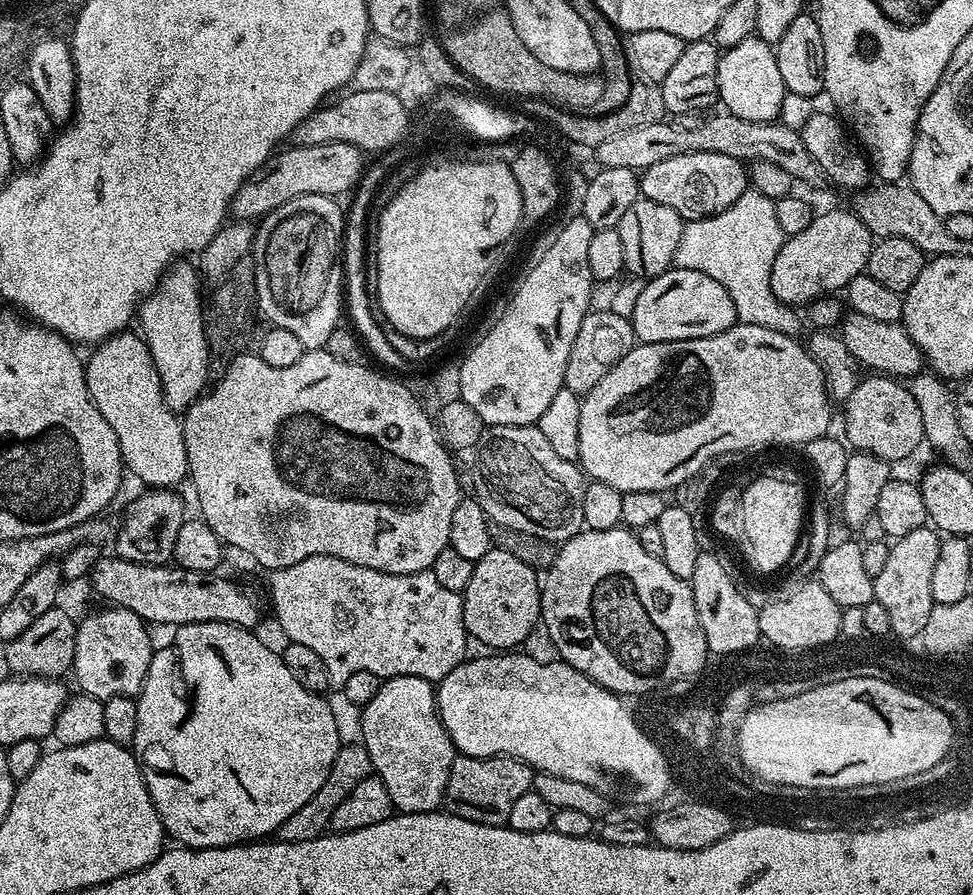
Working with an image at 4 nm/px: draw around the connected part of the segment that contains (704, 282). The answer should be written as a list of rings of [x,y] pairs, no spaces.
[[[675,266],[645,283],[630,319],[636,339],[642,344],[697,340],[718,334],[737,323],[736,307],[726,289],[698,270]]]

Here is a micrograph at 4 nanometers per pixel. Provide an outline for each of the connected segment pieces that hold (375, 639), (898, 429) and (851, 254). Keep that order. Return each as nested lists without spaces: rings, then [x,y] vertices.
[[[315,556],[314,558],[302,558],[302,562],[294,562],[294,566],[277,568],[269,576],[272,577],[268,580],[268,596],[272,599],[272,612],[276,615],[276,624],[284,631],[283,639],[289,644],[307,646],[309,650],[314,650],[314,654],[318,654],[318,658],[322,658],[323,664],[326,665],[329,685],[343,686],[346,678],[350,678],[350,674],[358,674],[358,670],[370,670],[370,674],[381,678],[413,676],[439,682],[465,659],[470,637],[464,631],[464,597],[454,590],[446,590],[444,587],[438,586],[438,578],[434,578],[434,574],[430,570],[399,576],[398,574],[370,570],[366,566],[354,566],[342,558]]]
[[[868,374],[864,380],[857,379],[854,394],[843,401],[844,433],[843,439],[855,451],[874,454],[889,462],[904,460],[919,450],[925,443],[924,419],[922,410],[918,410],[918,402],[914,402],[914,394],[906,390],[899,379],[885,374]]]
[[[832,208],[821,216],[820,213],[813,215],[810,226],[806,226],[806,230],[801,230],[799,234],[787,237],[778,250],[778,258],[774,258],[774,266],[770,270],[770,286],[780,301],[793,306],[807,306],[811,300],[817,300],[820,296],[839,293],[867,269],[873,243],[871,230],[856,216],[855,211]]]

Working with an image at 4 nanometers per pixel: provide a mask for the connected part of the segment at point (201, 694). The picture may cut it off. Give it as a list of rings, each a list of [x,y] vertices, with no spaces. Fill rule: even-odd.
[[[194,622],[181,624],[175,629],[172,641],[165,648],[157,647],[152,654],[152,661],[144,679],[139,696],[135,697],[138,706],[138,730],[134,730],[134,742],[131,747],[140,761],[140,773],[148,787],[152,805],[158,810],[165,833],[172,836],[177,845],[185,848],[228,848],[231,844],[247,844],[260,842],[271,837],[294,810],[306,806],[314,794],[318,794],[322,782],[326,782],[326,774],[330,774],[330,766],[334,766],[334,758],[342,743],[340,728],[336,725],[336,716],[330,705],[324,701],[323,695],[306,690],[292,677],[286,666],[283,655],[276,652],[268,644],[263,644],[255,635],[255,631],[240,628],[237,624],[226,622]]]

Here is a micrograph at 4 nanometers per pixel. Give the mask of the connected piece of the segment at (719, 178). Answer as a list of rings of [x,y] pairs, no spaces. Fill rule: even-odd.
[[[718,153],[674,154],[674,158],[665,158],[663,162],[654,162],[654,166],[643,169],[639,177],[640,195],[643,199],[670,206],[670,210],[677,212],[686,222],[701,220],[734,206],[734,202],[738,202],[738,198],[742,198],[742,194],[750,188],[745,161]]]

